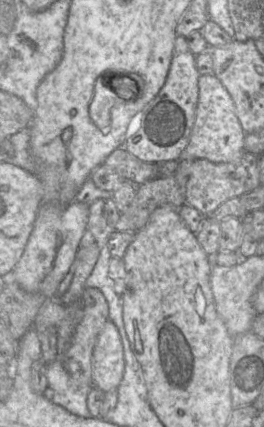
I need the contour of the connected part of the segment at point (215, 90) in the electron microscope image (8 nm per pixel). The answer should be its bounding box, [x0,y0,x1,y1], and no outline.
[178,75,246,163]

